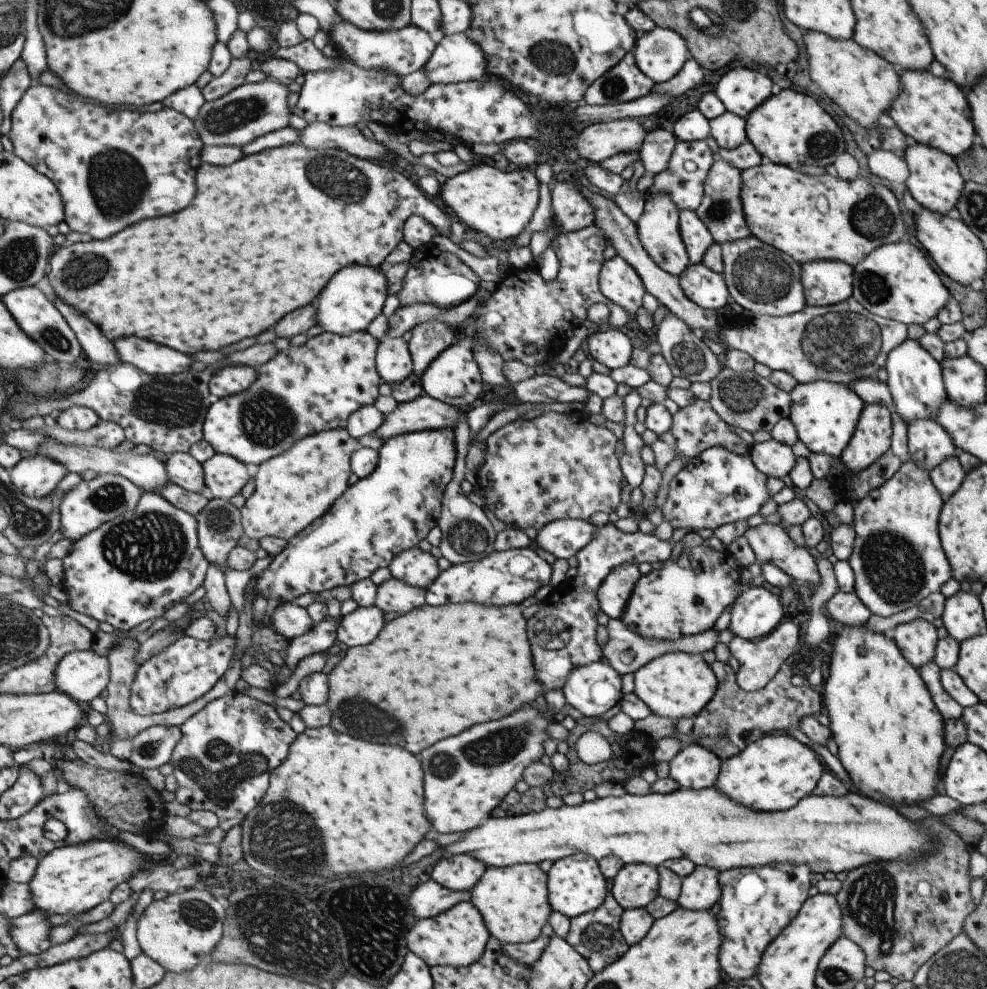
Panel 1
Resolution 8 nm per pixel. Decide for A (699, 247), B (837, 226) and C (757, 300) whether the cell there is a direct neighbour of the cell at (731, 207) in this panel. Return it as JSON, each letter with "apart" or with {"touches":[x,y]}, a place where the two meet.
{"A":{"touches":[704,226]},"B":{"touches":[741,206]},"C":{"touches":[735,239]}}

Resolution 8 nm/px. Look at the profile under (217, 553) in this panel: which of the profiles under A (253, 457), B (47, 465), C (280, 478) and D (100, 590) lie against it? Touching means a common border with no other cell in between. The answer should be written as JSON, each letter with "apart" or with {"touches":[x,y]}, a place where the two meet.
{"A":"apart","B":"apart","C":{"touches":[241,521]},"D":{"touches":[198,541]}}

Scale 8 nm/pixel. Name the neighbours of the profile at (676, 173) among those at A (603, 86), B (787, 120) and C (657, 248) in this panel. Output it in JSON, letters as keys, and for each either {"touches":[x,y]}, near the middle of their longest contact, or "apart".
{"A":"apart","B":"apart","C":{"touches":[668,197]}}

